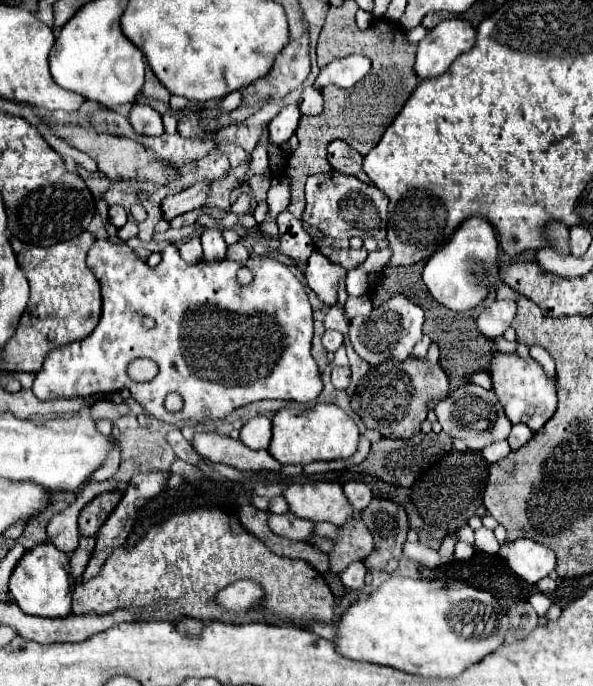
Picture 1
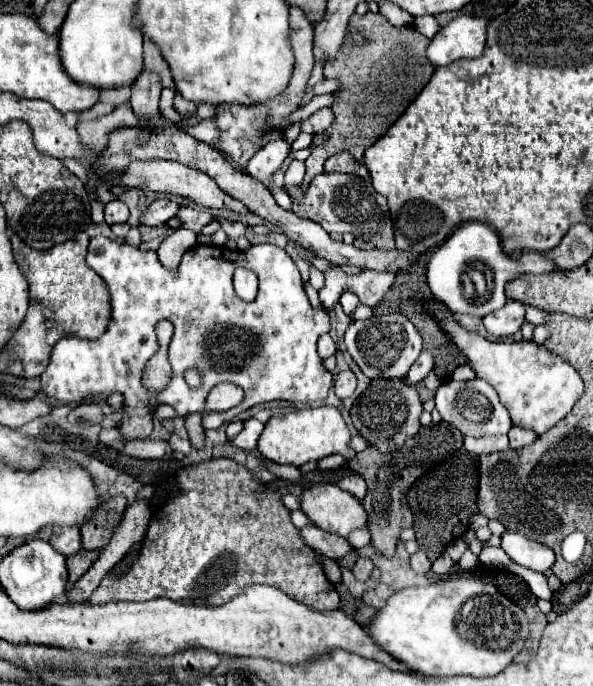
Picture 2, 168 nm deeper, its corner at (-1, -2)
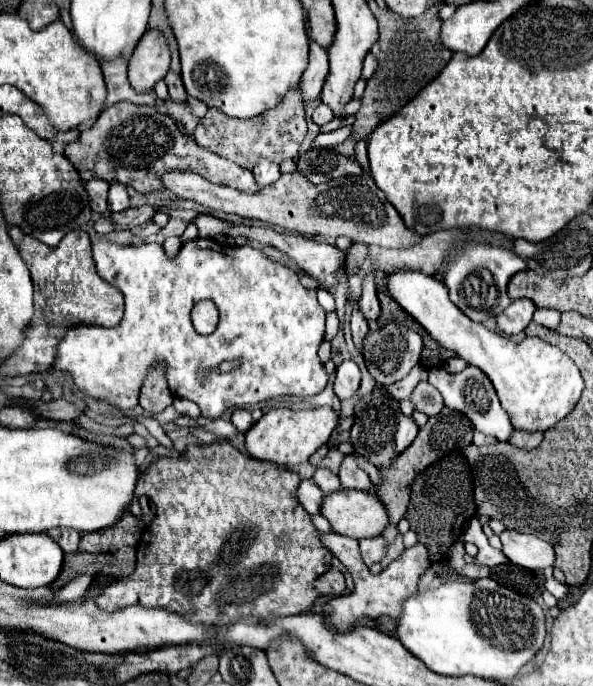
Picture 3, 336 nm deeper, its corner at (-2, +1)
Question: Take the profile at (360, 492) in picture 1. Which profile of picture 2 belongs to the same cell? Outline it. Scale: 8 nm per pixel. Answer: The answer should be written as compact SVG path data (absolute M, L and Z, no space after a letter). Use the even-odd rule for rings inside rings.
M346 475L338 481L338 487L352 493L354 497L362 499L366 495L366 481L360 475Z

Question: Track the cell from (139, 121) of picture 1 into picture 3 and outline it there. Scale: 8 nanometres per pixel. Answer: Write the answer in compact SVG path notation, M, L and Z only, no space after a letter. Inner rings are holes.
M147 30L143 34L143 38L139 40L139 46L135 48L131 60L129 60L129 82L133 86L135 92L139 94L147 94L147 92L153 92L153 86L165 78L169 70L169 46L163 38L161 32L157 30Z

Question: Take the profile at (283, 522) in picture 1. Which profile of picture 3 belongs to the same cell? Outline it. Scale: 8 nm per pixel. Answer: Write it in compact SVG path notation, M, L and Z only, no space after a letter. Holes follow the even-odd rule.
M323 532L321 534L321 542L323 546L341 560L341 564L345 564L345 568L351 572L355 589L347 596L339 596L332 598L328 605L322 611L325 620L329 620L329 624L333 624L339 632L345 632L347 628L351 628L361 616L367 618L379 618L379 616L391 616L391 618L399 618L401 612L401 602L417 592L417 580L419 576L431 566L427 548L423 544L415 544L413 548L407 548L401 558L397 558L395 562L391 562L385 570L381 570L377 576L369 572L369 568L363 564L361 554L359 554L359 544L355 538L347 538L335 532Z

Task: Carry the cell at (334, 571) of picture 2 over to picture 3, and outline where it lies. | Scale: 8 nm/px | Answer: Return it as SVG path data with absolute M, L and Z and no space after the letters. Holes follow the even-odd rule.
M331 568L329 572L323 574L323 578L317 578L315 588L317 588L321 594L339 596L339 594L343 594L343 590L345 590L345 578L343 578L341 570Z

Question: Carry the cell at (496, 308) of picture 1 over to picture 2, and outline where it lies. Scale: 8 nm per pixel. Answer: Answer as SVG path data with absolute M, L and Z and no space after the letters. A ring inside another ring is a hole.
M508 301L502 309L484 317L484 327L494 337L510 337L524 325L526 305L520 301Z

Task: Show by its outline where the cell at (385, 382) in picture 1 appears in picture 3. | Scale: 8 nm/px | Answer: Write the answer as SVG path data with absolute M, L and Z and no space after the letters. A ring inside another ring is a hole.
M375 388L371 394L363 396L355 404L355 422L351 428L351 444L357 454L365 456L377 468L389 466L391 458L403 452L417 436L419 426L411 416L405 416L399 410L399 400L395 400L385 388Z

